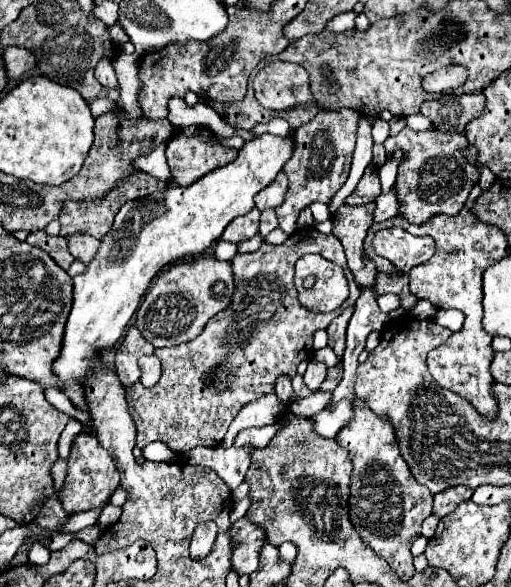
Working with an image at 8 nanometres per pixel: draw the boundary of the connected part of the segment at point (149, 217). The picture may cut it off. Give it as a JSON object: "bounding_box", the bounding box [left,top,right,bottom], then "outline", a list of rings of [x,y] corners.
{"bounding_box":[53,133,295,387],"outline":[[[263,133],[257,139],[247,141],[233,163],[207,173],[197,183],[193,183],[189,187],[169,185],[163,193],[153,193],[153,195],[129,201],[119,209],[109,235],[105,235],[101,239],[101,245],[99,245],[97,255],[93,257],[93,263],[89,263],[81,275],[73,277],[73,307],[71,307],[69,319],[65,323],[65,341],[61,343],[61,355],[53,363],[53,373],[57,375],[57,379],[63,387],[69,383],[79,383],[79,385],[87,383],[93,359],[103,355],[105,351],[109,351],[121,339],[121,335],[123,335],[129,319],[137,311],[141,297],[147,291],[151,279],[165,265],[169,265],[177,259],[193,257],[193,255],[209,249],[211,243],[221,237],[223,229],[235,217],[249,213],[253,209],[253,197],[277,177],[277,173],[285,165],[285,159],[289,159],[293,149],[295,149],[293,135],[289,135],[287,139],[279,139],[275,135]]]}

